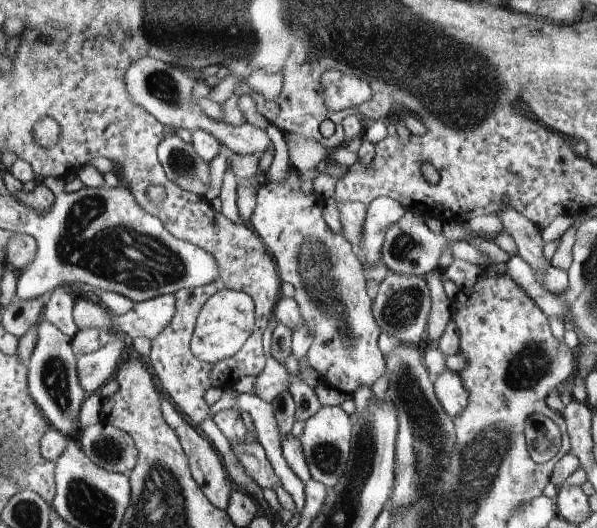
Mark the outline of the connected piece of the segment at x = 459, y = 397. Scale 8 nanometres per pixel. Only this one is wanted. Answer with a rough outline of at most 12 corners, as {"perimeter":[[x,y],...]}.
{"perimeter":[[446,370],[435,381],[444,409],[455,418],[469,406],[462,376]]}

